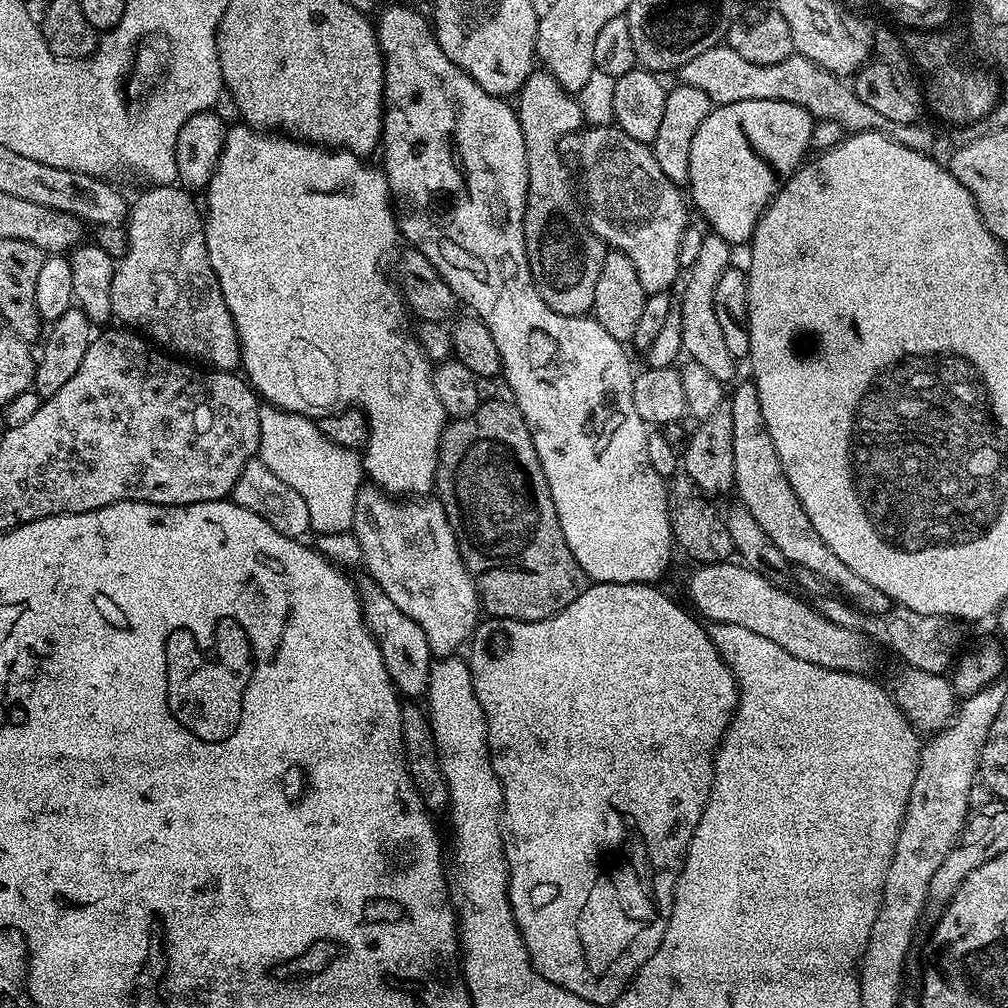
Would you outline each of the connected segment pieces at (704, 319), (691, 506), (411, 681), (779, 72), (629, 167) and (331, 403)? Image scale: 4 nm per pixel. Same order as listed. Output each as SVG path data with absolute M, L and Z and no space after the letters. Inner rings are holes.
M708 234L708 237L700 244L692 265L687 265L684 280L684 293L678 296L678 307L682 318L682 342L687 359L710 374L711 377L723 382L728 382L736 372L737 357L730 354L726 346L726 338L722 335L722 326L718 322L718 314L714 310L714 290L716 284L722 278L722 274L730 266L728 260L732 256L733 249L720 236Z
M677 474L667 481L668 490L668 517L672 527L672 539L675 547L680 548L701 564L722 564L733 559L732 543L730 542L730 530L726 530L721 509L716 509L711 504L709 497L701 491L685 474Z
M361 576L361 580L355 581L356 591L360 594L360 609L364 615L364 624L370 630L382 654L382 662L386 662L386 674L390 674L392 684L401 697L423 697L428 691L428 679L432 676L434 657L430 650L430 642L426 642L426 634L422 634L422 626L418 626L414 618L402 614L402 610L398 610L398 606L389 598L386 590L382 590L382 586L372 581L371 576Z
M717 46L686 62L686 66L679 68L678 76L683 83L705 92L716 106L743 100L790 102L794 106L802 106L802 110L806 110L817 121L838 122L848 134L883 132L902 146L923 153L927 153L932 144L932 132L923 128L922 123L895 124L889 118L882 117L873 107L866 106L862 99L858 98L854 88L841 77L833 76L824 68L810 62L810 58L799 54L787 56L782 62L774 62L774 66L758 66L754 62L746 62L746 58L742 58L742 54L732 48Z
M609 124L588 131L585 129L578 135L578 146L588 148L588 152L596 146L598 154L602 146L608 144L604 156L592 164L592 176L585 176L582 172L578 176L579 183L586 187L582 196L586 201L589 230L609 249L626 254L626 258L634 262L634 270L638 270L638 279L646 294L668 292L672 276L679 277L682 272L680 243L688 228L689 205L681 185L664 174L649 145L638 143L618 127Z
M243 122L237 125L237 128L232 126L227 129L220 161L217 162L216 172L206 187L208 208L206 204L204 237L206 250L210 254L210 266L218 278L222 298L226 298L226 306L238 330L240 368L243 375L261 401L284 412L319 418L335 412L346 412L350 408L360 409L364 413L364 419L368 421L368 443L362 452L363 471L367 479L393 498L427 497L436 483L436 462L440 439L446 427L446 413L442 402L438 400L437 391L434 390L433 361L428 359L410 328L404 325L409 316L406 301L399 287L393 281L391 284L384 273L392 251L393 256L397 251L396 240L401 239L400 230L396 226L396 213L392 207L393 195L388 189L388 177L377 165L375 168L368 164L372 162L365 162L355 152L317 146L287 134L273 134L259 128L250 128Z

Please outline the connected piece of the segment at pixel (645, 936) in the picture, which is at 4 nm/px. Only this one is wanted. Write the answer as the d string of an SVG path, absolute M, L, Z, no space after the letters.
M596 582L589 586L581 596L574 598L574 602L570 602L570 606L566 606L566 610L562 610L550 618L538 622L488 618L477 623L476 630L470 637L472 653L467 653L466 656L468 669L472 675L474 694L484 711L486 726L488 727L488 753L492 755L494 774L498 774L498 782L502 786L502 794L504 795L504 815L500 833L504 843L504 857L508 863L508 897L516 925L522 934L534 970L538 970L538 974L542 974L542 978L546 978L546 982L554 982L554 986L562 986L562 990L570 990L570 994L578 994L578 998L586 998L586 1002L594 1002L597 1006L610 1006L628 989L629 984L636 979L641 966L656 953L666 934L666 926L670 922L670 914L672 913L676 880L680 877L684 856L688 853L690 846L690 838L694 834L694 830L704 813L706 802L710 798L712 775L716 765L716 750L720 741L724 739L724 733L727 732L728 725L731 724L736 711L738 689L734 674L728 669L728 663L721 658L714 642L708 637L708 628L687 607L685 608L680 604L675 604L666 593L659 592L656 586L652 584L602 584Z

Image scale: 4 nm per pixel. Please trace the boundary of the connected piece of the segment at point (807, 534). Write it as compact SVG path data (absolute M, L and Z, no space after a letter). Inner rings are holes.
M755 383L740 384L730 394L730 405L733 412L733 466L734 466L734 492L740 496L739 503L743 504L758 526L766 530L770 542L786 554L788 563L793 566L805 567L818 574L825 585L831 586L839 595L847 598L857 609L861 608L864 614L885 613L890 607L890 601L882 590L870 586L822 538L818 538L818 530L814 530L814 522L806 518L806 510L802 510L802 502L794 494L786 474L782 470L782 462L774 450L774 442L766 430L766 418L762 418L762 402L758 402L758 390Z

